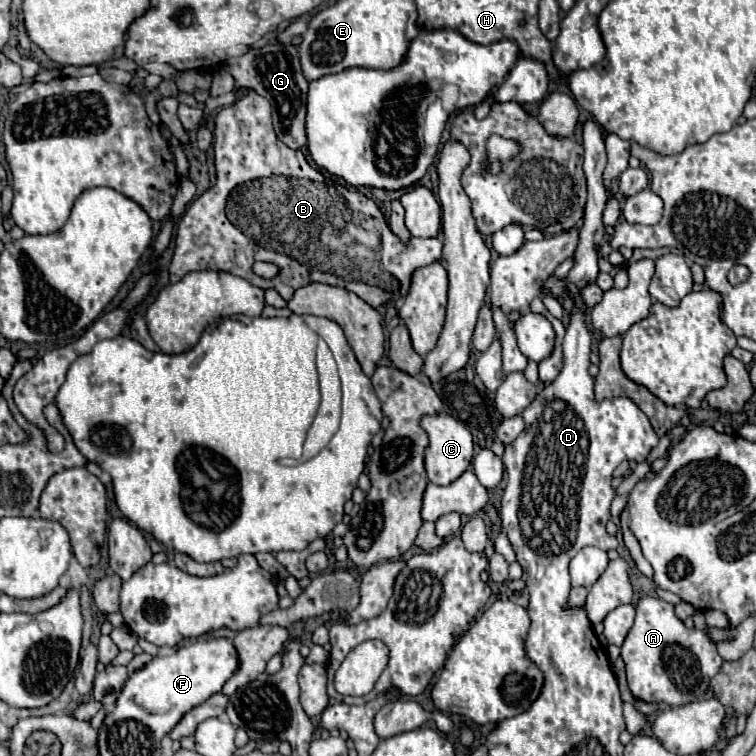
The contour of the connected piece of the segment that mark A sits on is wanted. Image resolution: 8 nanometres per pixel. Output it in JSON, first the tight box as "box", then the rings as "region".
{"box":[622,596,722,706],"region":[[[646,596],[636,604],[636,620],[622,644],[628,686],[638,700],[658,702],[664,706],[684,706],[704,698],[710,678],[722,668],[716,646],[702,634],[686,628],[676,618],[674,606]]]}

